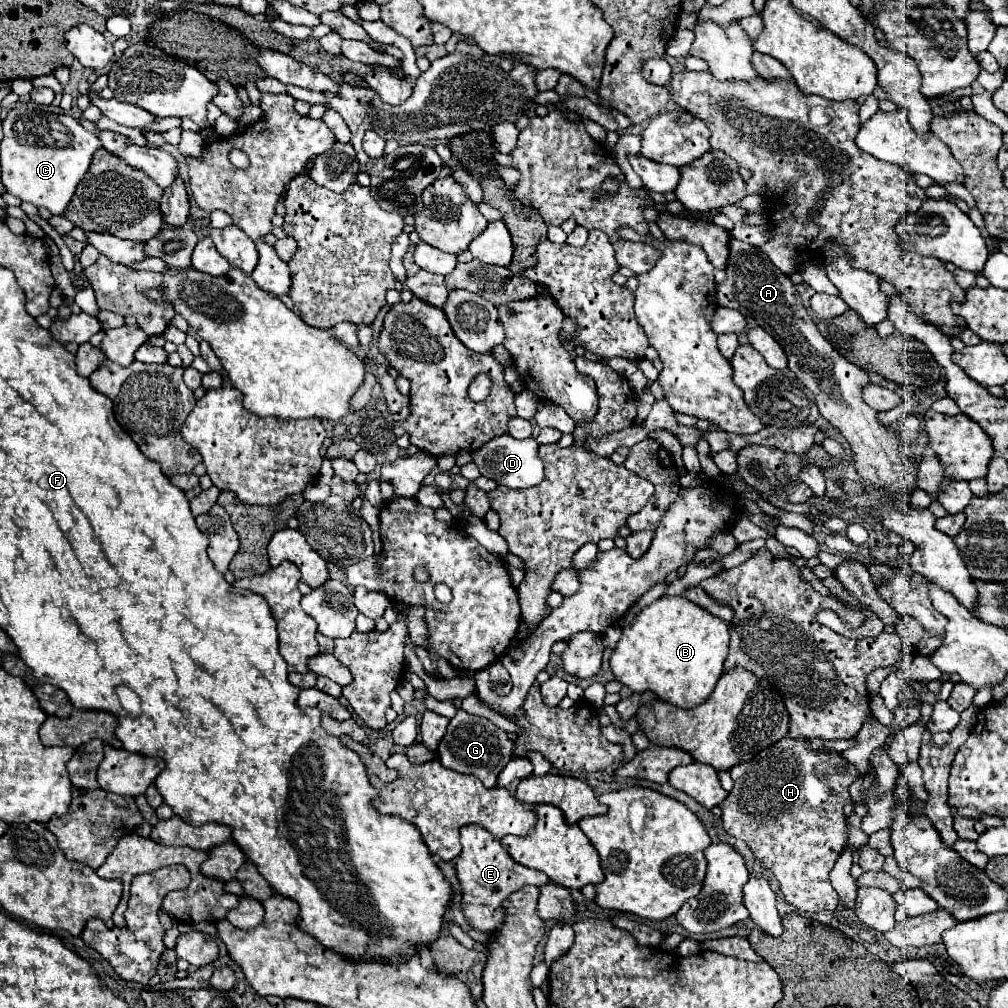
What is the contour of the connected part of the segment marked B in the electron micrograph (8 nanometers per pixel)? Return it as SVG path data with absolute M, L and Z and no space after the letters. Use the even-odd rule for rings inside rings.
M666 595L644 607L622 631L622 639L610 655L610 671L634 693L652 691L664 703L694 709L712 695L724 671L728 641L728 623L690 605L684 597Z

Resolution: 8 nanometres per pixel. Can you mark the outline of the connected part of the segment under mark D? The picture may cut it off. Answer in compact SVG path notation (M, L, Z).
M502 435L486 443L482 449L472 453L472 459L476 467L480 469L480 475L494 479L498 485L510 487L510 489L528 489L538 485L544 479L544 465L538 457L538 443L536 439L514 439L510 435Z

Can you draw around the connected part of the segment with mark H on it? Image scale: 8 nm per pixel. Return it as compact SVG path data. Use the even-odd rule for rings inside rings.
M782 737L768 749L762 749L752 761L736 765L730 775L734 781L732 791L722 801L722 827L728 835L742 839L762 865L776 877L784 901L798 911L834 911L838 907L838 895L830 885L830 871L846 849L848 829L844 805L850 803L848 787L854 783L854 773L836 771L838 759L834 753L816 753L806 739Z

